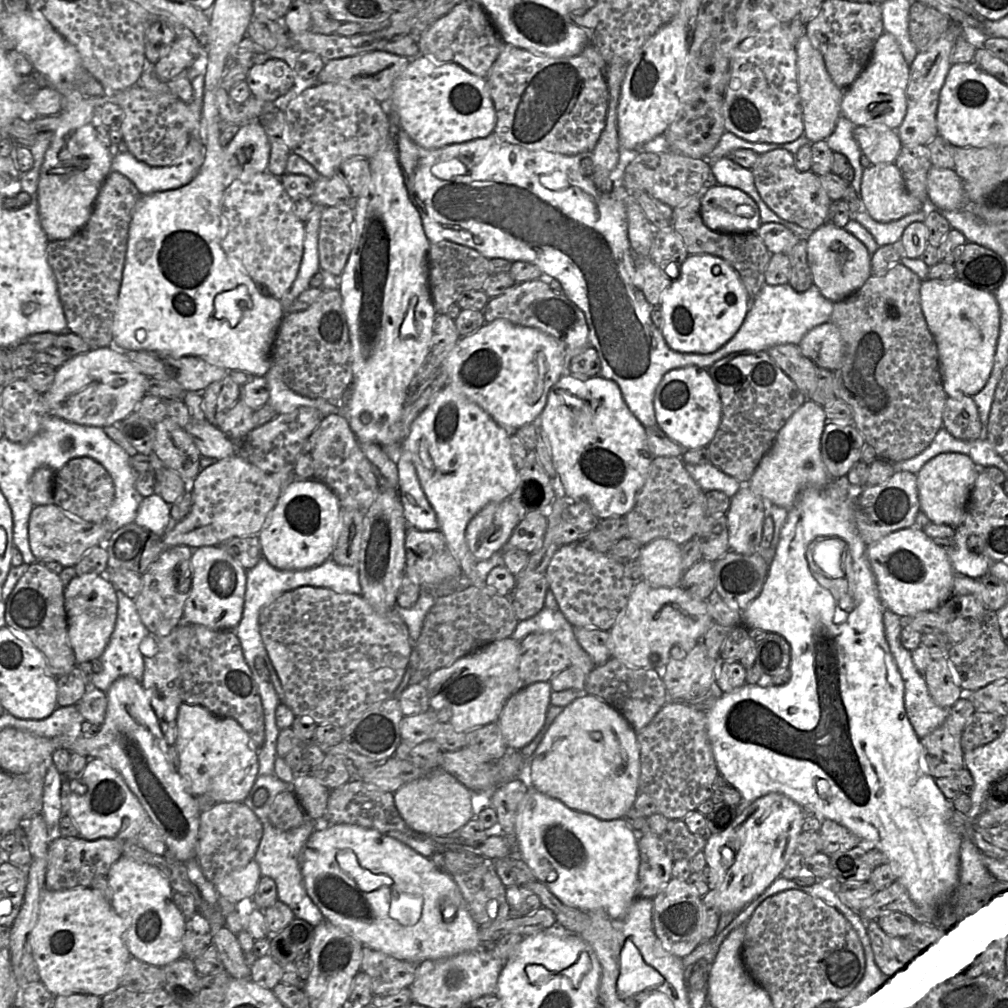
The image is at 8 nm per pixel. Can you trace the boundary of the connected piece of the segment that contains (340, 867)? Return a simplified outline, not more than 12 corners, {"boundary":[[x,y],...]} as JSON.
{"boundary":[[326,824],[301,872],[326,921],[416,965],[483,945],[456,882]]}

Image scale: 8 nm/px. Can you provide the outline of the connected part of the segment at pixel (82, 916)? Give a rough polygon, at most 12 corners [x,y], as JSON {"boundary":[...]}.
{"boundary":[[89,886],[44,887],[31,948],[54,996],[102,998],[131,957]]}

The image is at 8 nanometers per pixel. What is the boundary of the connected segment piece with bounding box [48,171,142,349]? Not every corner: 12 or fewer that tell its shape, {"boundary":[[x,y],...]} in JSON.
{"boundary":[[111,171],[86,226],[49,242],[68,332],[113,346],[142,194]]}

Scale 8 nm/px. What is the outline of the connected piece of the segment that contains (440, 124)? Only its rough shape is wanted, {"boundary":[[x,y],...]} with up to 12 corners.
{"boundary":[[411,58],[389,104],[427,149],[485,138],[486,78]]}

